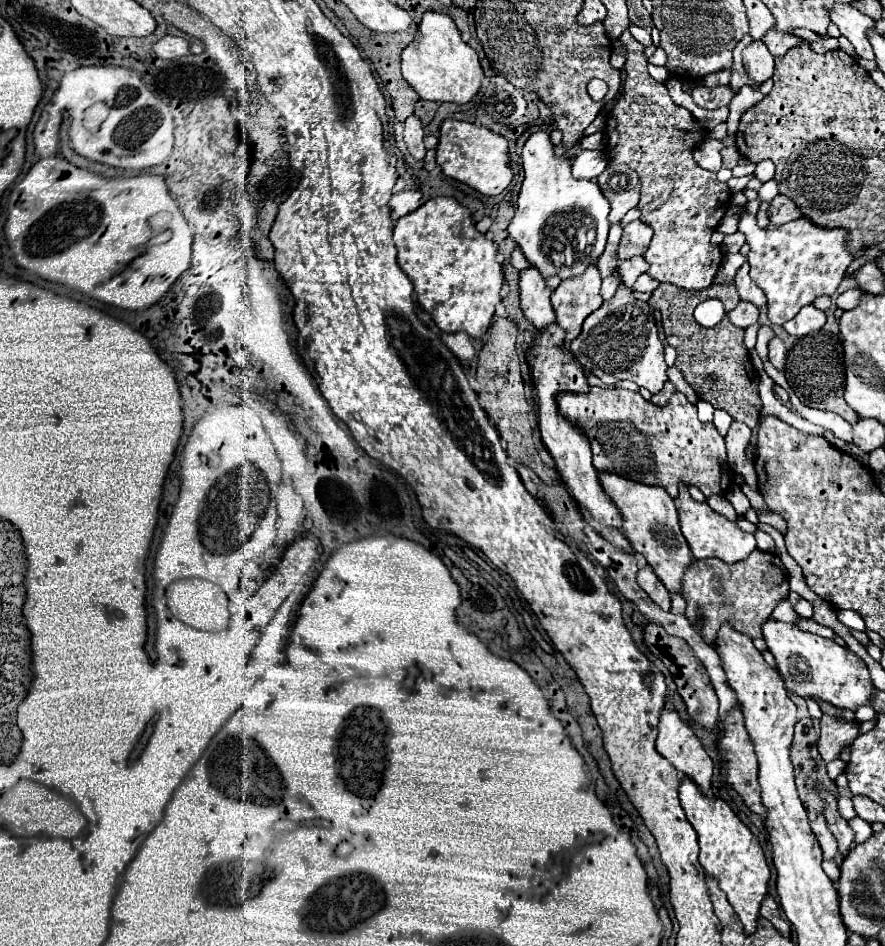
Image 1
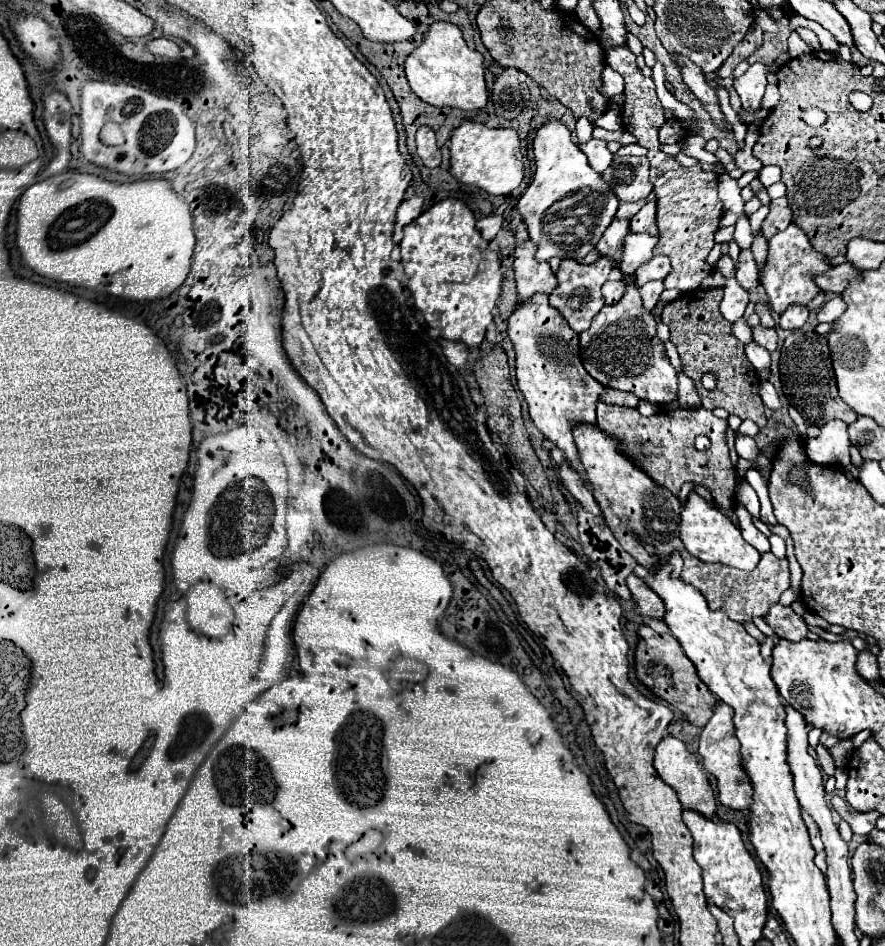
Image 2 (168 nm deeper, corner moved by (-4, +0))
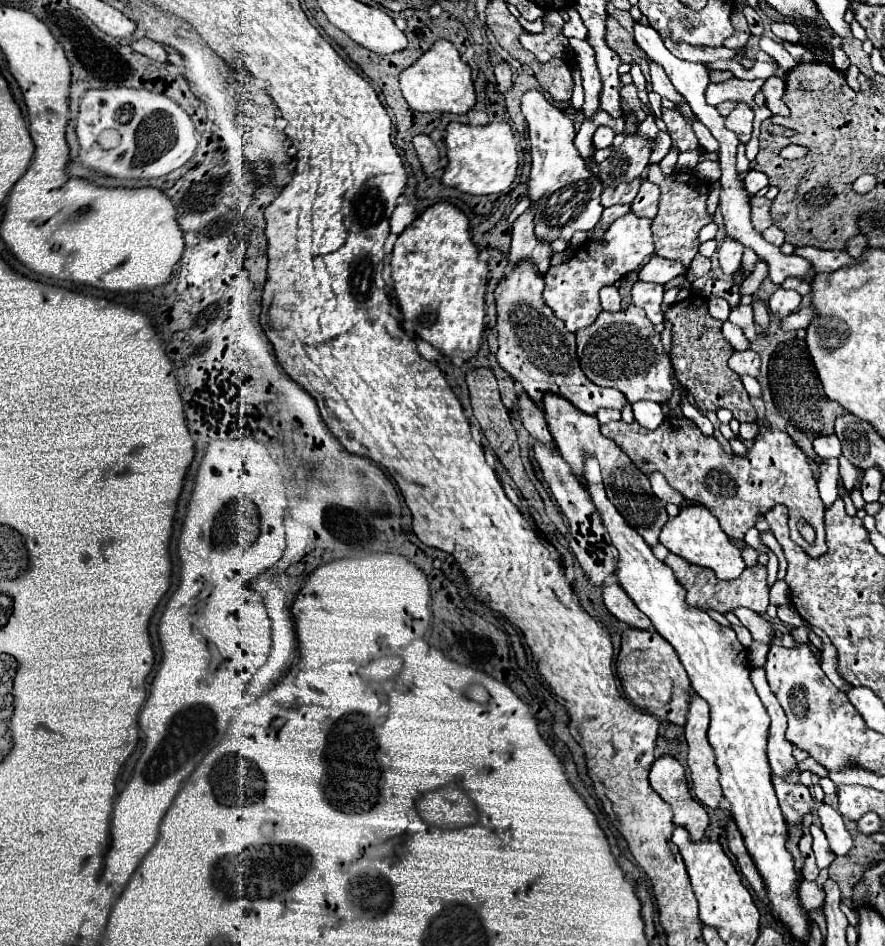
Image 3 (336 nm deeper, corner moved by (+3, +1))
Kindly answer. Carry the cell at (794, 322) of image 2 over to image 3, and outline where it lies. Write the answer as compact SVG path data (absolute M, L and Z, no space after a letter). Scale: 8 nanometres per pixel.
M780 287L780 289L770 297L768 307L770 307L772 315L782 321L782 319L788 317L790 313L798 311L800 301L802 301L802 297L800 297L796 291L786 291L786 289Z

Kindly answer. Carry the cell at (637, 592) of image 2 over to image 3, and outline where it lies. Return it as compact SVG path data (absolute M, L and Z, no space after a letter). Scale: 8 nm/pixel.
M618 583L604 587L604 603L608 611L620 621L632 627L638 627L638 629L648 629L648 631L654 629L652 621L646 619L646 615L642 615L642 611L634 605L634 601L628 597L628 593Z

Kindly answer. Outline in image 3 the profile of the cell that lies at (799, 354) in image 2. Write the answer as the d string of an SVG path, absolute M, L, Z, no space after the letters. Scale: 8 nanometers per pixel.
M792 337L776 347L776 351L770 357L770 389L774 405L782 413L782 417L800 431L804 431L808 439L834 433L836 417L844 415L844 407L826 397L804 339Z

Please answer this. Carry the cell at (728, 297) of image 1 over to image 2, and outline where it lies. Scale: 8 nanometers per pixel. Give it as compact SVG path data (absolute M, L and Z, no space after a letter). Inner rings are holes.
M697 290L697 292L685 292L675 302L667 304L661 320L671 330L671 342L677 346L683 372L695 382L695 388L701 396L701 402L705 408L725 408L727 412L739 416L741 420L749 418L759 428L767 424L767 418L763 414L765 406L759 396L759 376L755 374L755 368L747 360L743 352L743 344L731 334L731 324L721 316L719 302L721 302L723 290ZM703 374L715 374L717 376L717 388L707 390L701 384Z

